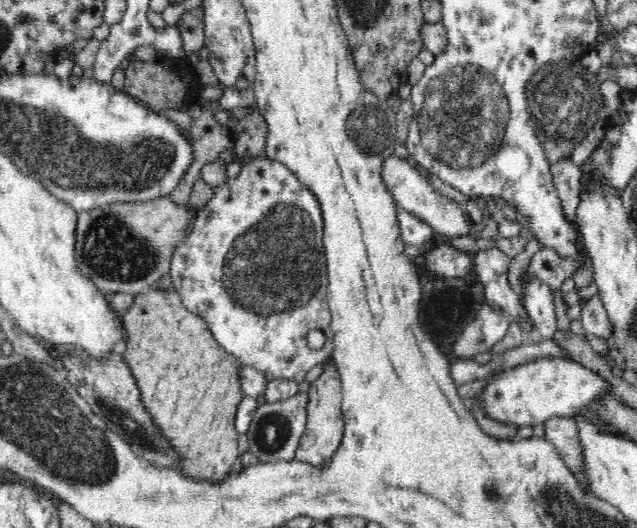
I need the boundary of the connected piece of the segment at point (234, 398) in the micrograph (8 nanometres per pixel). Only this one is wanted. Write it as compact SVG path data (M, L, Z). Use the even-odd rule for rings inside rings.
M150 290L137 294L133 300L132 307L122 316L123 328L125 329L125 350L123 358L132 371L132 376L136 379L138 390L140 391L141 402L143 407L152 417L152 421L158 425L158 432L162 433L168 441L172 451L178 453L178 467L180 473L190 478L212 481L212 483L222 480L228 473L232 472L232 465L238 460L238 431L235 427L235 417L238 411L238 406L243 398L243 392L240 388L240 368L242 366L240 359L234 357L226 350L222 349L218 342L214 339L211 331L208 329L206 321L200 319L200 316L193 314L182 303L176 290Z

